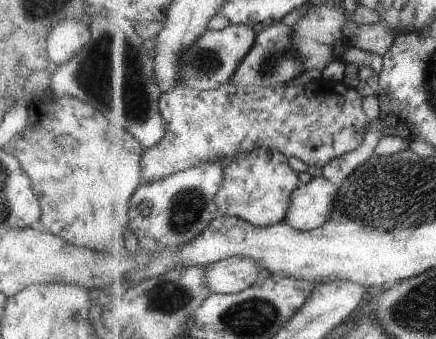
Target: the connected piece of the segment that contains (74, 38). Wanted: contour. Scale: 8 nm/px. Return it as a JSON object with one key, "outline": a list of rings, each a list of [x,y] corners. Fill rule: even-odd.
{"outline":[[[85,20],[55,22],[45,34],[49,62],[61,65],[70,60],[90,38]]]}

